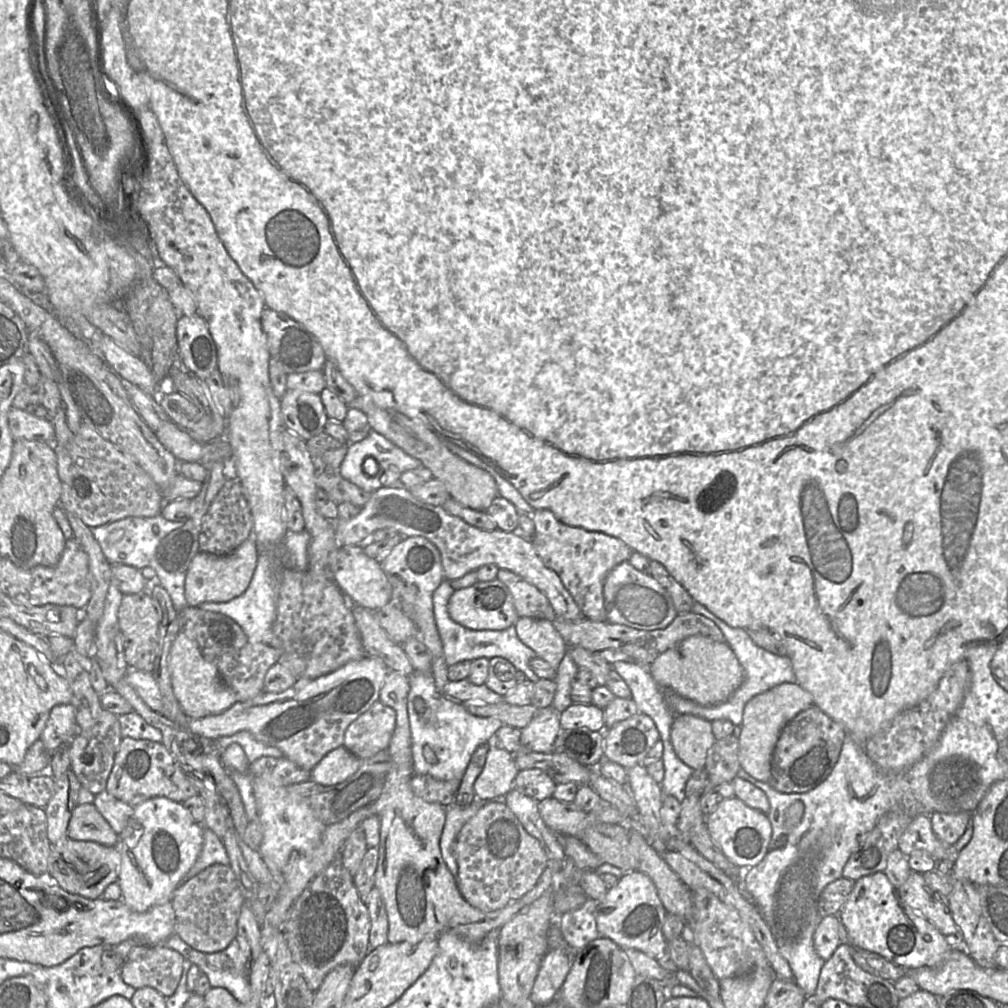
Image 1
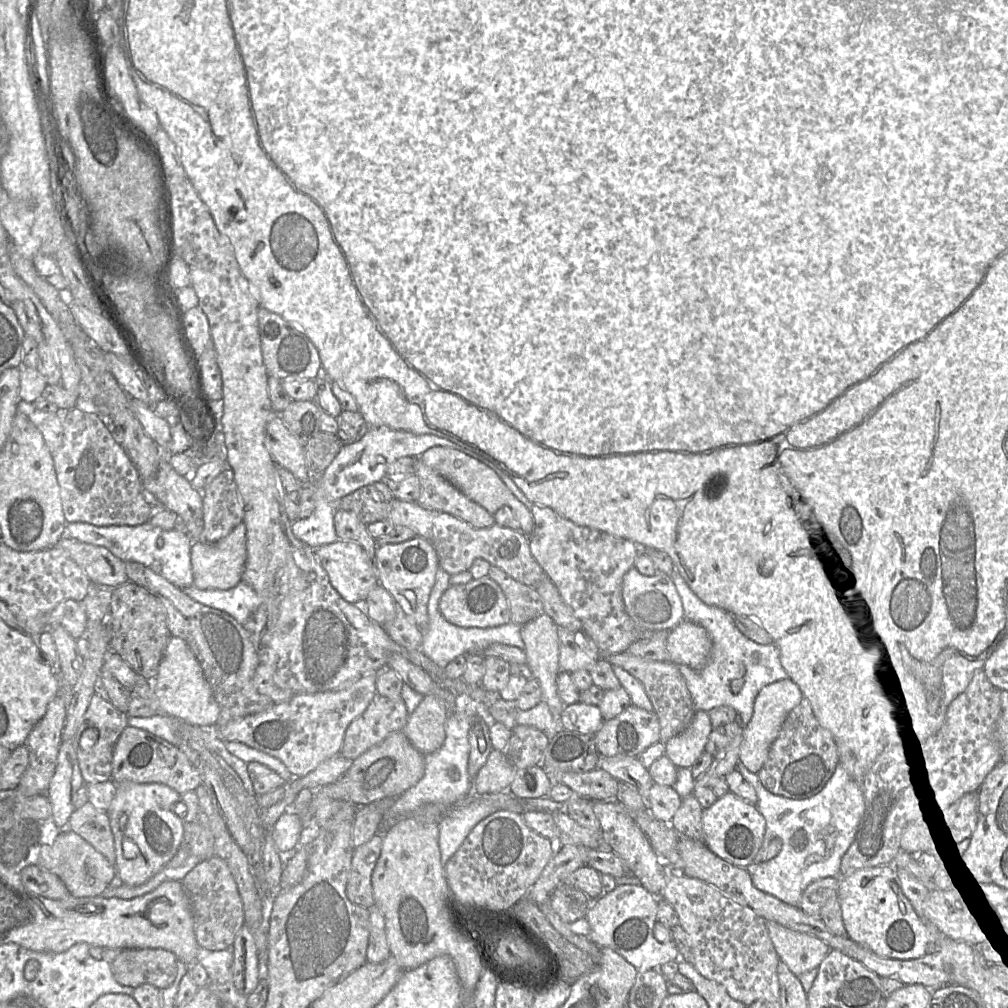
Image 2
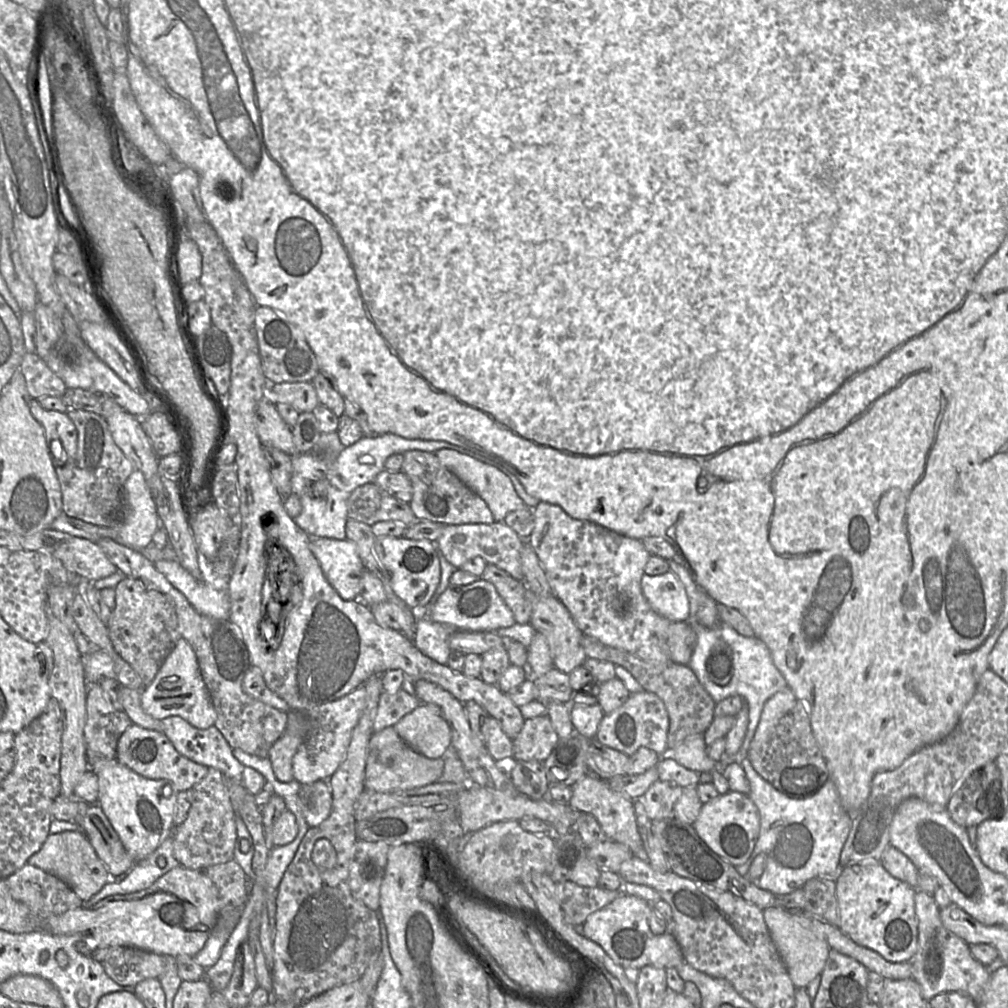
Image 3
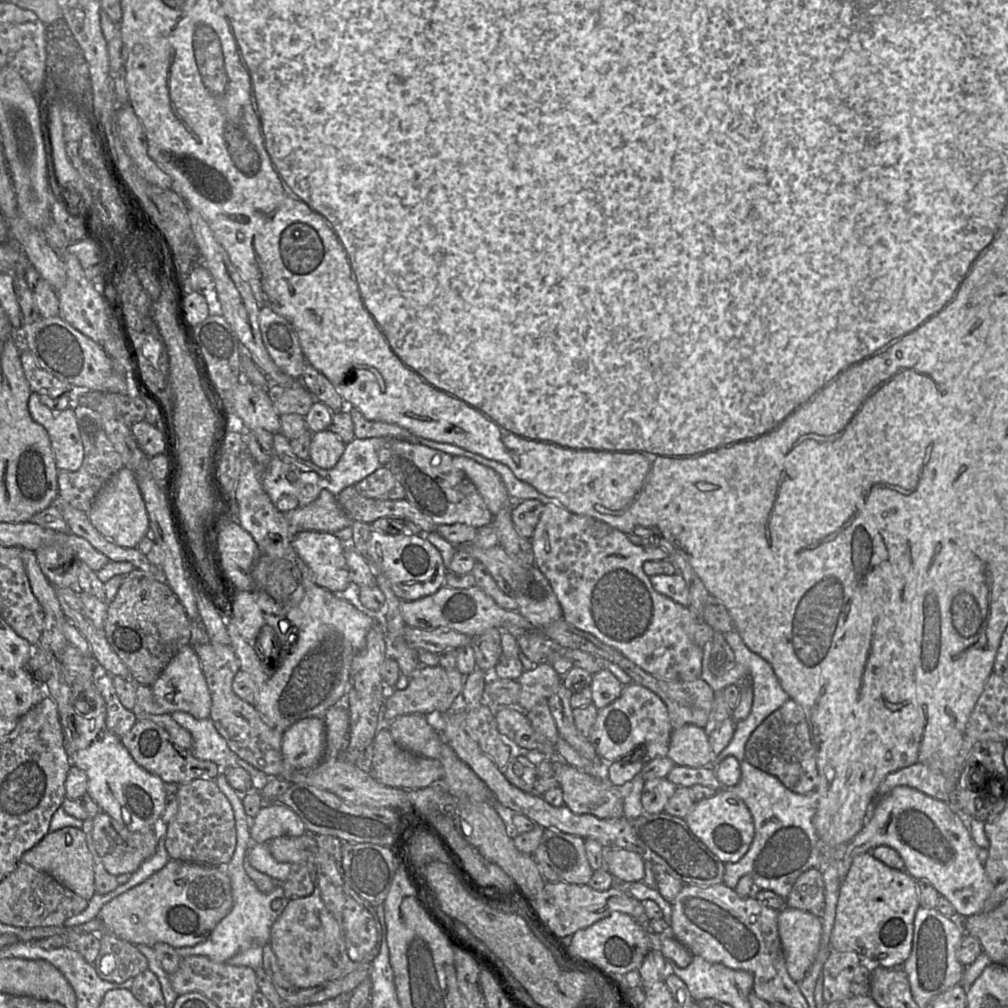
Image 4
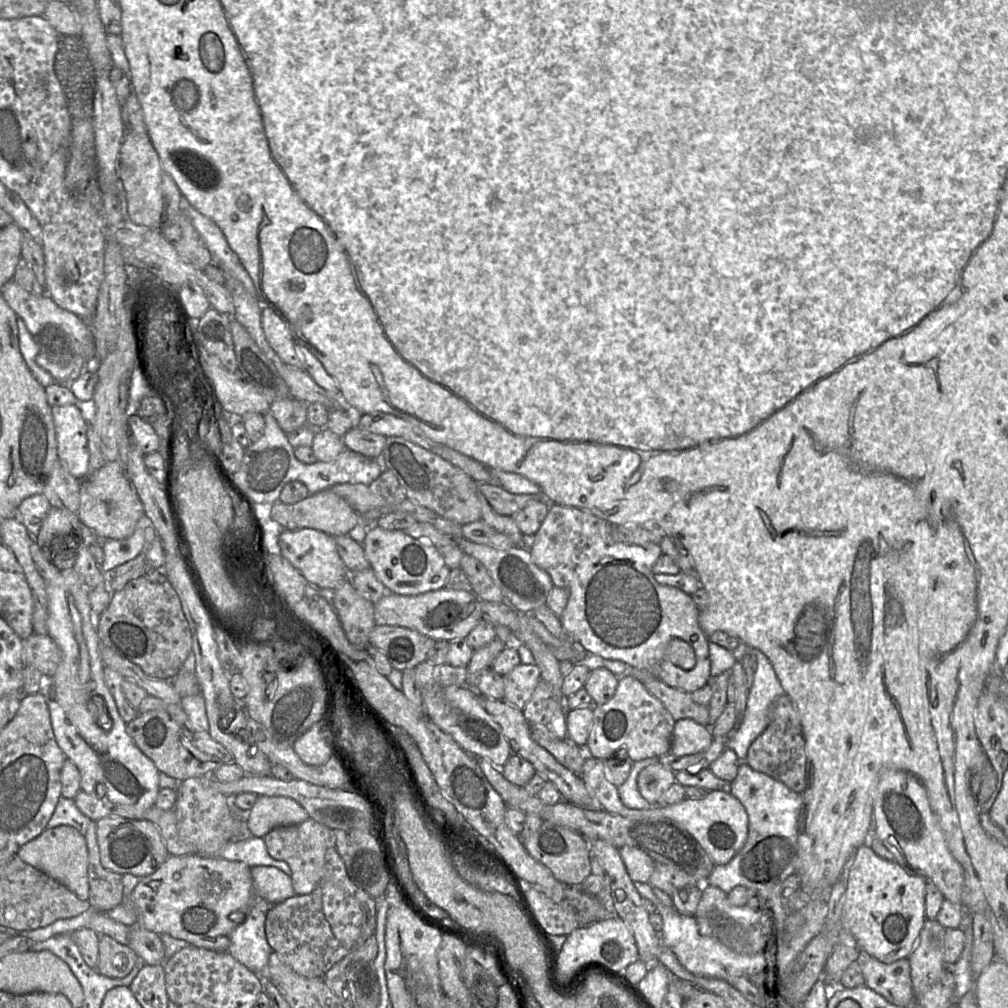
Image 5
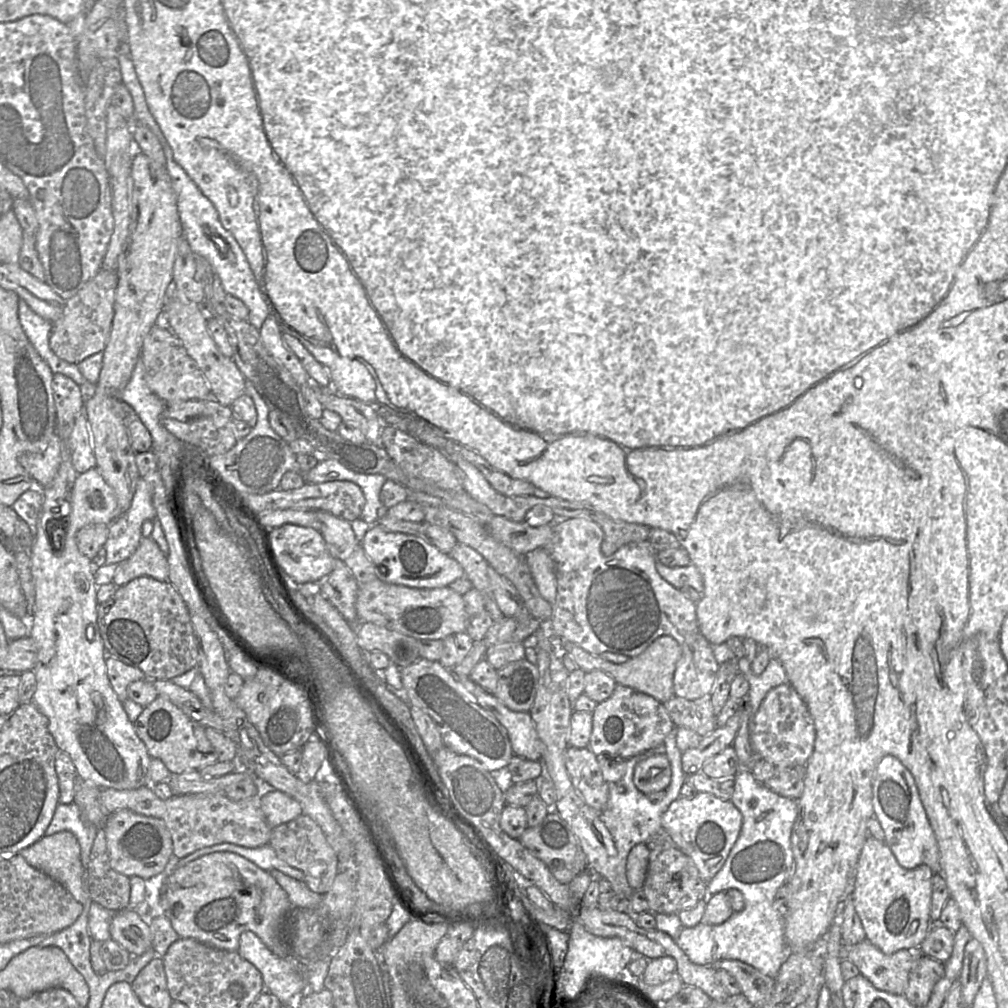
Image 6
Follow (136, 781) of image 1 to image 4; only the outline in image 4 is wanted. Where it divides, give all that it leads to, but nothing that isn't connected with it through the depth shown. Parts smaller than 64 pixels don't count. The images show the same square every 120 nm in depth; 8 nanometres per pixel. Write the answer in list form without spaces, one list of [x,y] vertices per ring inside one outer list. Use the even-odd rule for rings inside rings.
[[[137,720],[131,730],[121,737],[121,742],[140,767],[159,776],[165,783],[183,785],[200,778],[215,779],[219,775],[217,764],[196,758],[189,749],[174,743],[169,733],[152,720]]]

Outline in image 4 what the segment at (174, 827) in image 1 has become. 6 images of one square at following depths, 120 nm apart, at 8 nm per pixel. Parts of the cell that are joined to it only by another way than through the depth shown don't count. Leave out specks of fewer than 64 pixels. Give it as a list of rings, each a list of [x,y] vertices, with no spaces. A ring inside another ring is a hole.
[[[86,702],[80,703],[80,709],[78,707],[77,703],[74,708],[76,738],[72,743],[66,743],[65,751],[71,764],[87,774],[87,794],[103,812],[131,831],[155,827],[165,808],[165,782],[134,761],[121,738],[107,728],[103,713],[96,716]]]

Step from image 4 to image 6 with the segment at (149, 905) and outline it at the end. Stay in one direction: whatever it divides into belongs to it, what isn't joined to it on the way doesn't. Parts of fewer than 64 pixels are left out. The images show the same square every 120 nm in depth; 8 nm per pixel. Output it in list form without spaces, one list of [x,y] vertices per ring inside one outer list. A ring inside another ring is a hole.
[[[216,852],[204,855],[171,872],[163,871],[159,904],[162,915],[182,938],[195,939],[223,951],[237,952],[240,935],[245,931],[254,932],[268,949],[280,958],[291,955],[284,939],[282,928],[286,916],[293,908],[287,893],[271,874],[248,859],[230,852]]]

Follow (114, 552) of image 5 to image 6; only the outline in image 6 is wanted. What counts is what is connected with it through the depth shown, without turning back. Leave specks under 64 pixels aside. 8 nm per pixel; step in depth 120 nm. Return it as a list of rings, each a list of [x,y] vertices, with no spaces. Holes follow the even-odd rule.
[[[158,470],[153,475],[139,478],[130,507],[109,525],[109,535],[104,545],[105,564],[121,563],[138,548],[143,522],[156,517],[153,505],[156,486],[163,486]]]

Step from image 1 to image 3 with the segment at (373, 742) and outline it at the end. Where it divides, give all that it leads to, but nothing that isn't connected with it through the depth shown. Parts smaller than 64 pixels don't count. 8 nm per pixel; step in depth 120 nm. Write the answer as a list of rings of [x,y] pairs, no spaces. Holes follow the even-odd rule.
[[[403,689],[394,694],[383,691],[379,698],[377,714],[373,724],[374,733],[394,726],[420,704],[421,701],[415,695],[410,695]]]

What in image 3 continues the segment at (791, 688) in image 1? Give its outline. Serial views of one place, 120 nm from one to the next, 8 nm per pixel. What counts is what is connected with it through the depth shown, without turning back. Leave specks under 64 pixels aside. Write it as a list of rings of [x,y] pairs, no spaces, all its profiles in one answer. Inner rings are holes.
[[[788,686],[771,696],[763,706],[749,748],[760,751],[761,747],[769,740],[780,718],[794,707],[796,701],[797,698]]]

